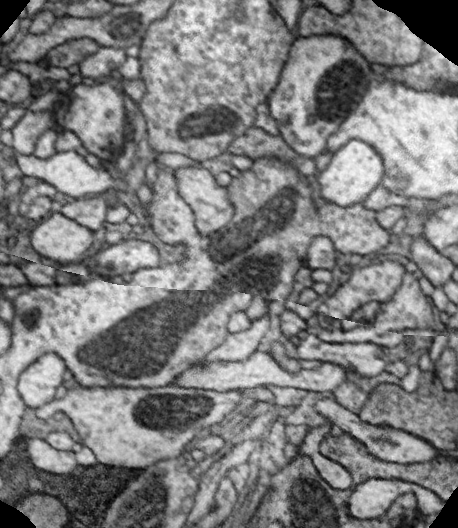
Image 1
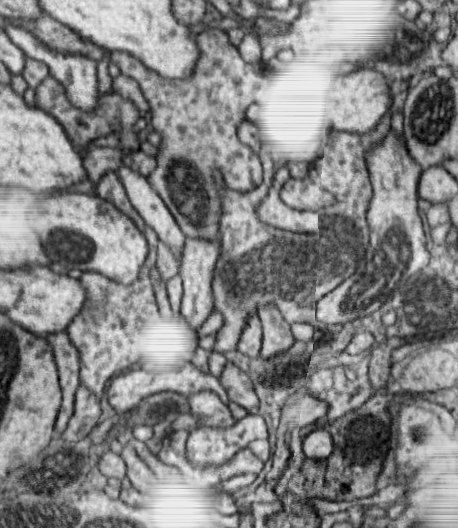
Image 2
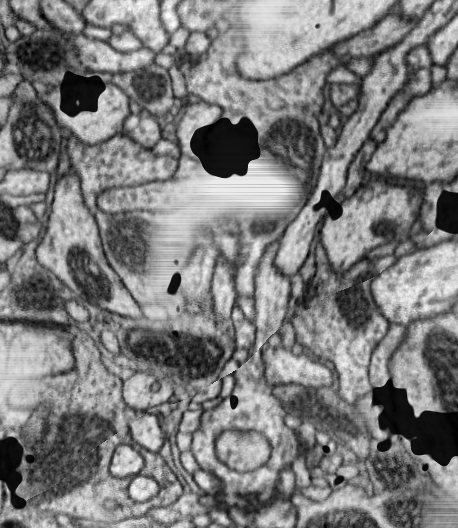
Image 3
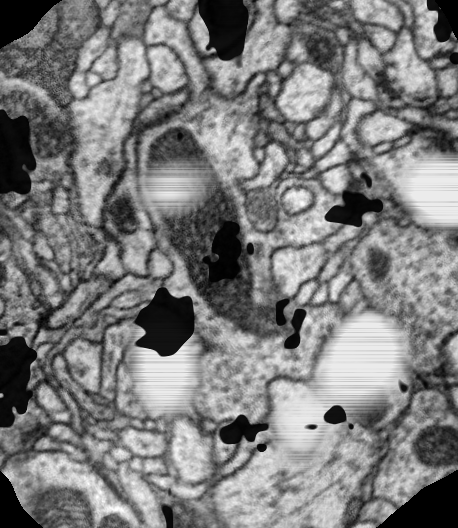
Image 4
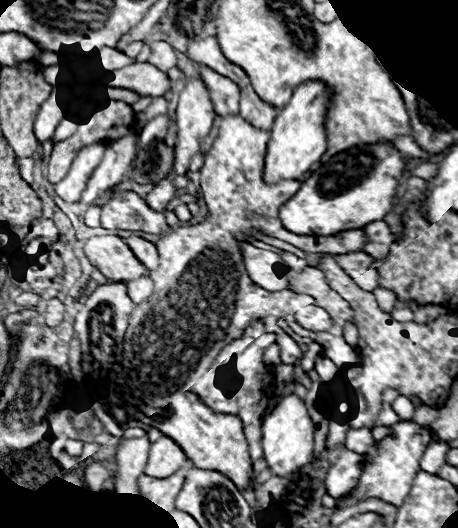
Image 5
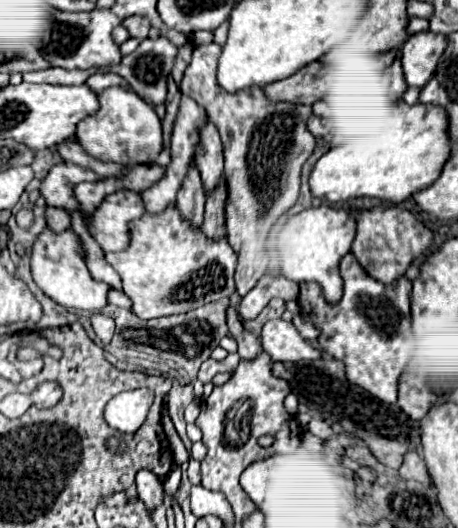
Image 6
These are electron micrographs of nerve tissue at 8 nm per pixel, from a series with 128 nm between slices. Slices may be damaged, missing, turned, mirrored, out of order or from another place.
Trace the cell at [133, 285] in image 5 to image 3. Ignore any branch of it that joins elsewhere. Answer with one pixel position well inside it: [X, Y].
[157, 313]

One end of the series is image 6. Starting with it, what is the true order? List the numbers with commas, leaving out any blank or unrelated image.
6, 3, 2, 5, 4, 1

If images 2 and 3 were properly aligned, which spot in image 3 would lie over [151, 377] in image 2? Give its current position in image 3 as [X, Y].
[297, 371]

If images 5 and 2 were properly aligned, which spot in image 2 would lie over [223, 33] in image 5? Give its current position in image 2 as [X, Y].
[48, 422]

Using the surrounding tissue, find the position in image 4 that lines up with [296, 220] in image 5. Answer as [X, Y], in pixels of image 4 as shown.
[315, 346]

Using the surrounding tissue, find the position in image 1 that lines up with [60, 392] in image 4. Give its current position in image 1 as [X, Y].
[392, 381]

